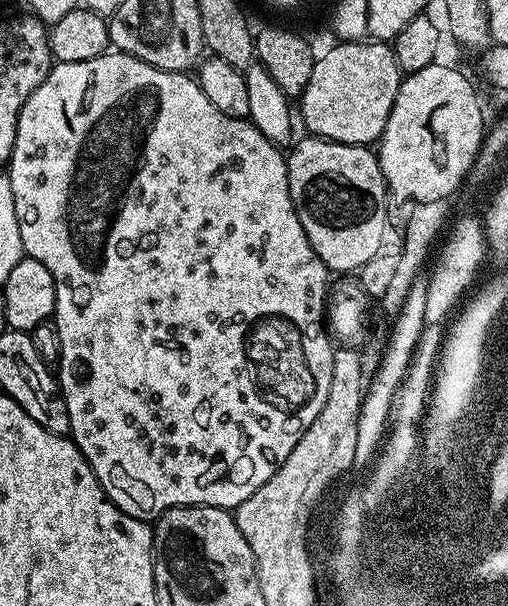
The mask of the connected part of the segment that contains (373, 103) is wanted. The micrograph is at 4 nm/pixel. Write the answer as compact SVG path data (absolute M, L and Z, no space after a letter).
M382 40L336 42L320 61L317 59L312 65L310 82L304 93L298 97L299 119L300 116L304 119L311 135L320 136L323 140L333 140L339 144L375 145L390 118L394 98L398 98L401 79L400 63L396 57L396 49L391 43Z

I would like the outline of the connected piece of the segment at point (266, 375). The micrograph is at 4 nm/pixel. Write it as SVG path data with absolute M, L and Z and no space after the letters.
M260 312L252 320L244 320L244 332L240 332L240 356L244 356L244 372L252 380L252 392L260 396L260 404L268 404L272 412L280 412L284 420L296 420L296 432L303 437L312 427L312 419L320 412L316 400L320 400L320 364L308 360L308 344L304 344L304 328L284 316L284 312Z

